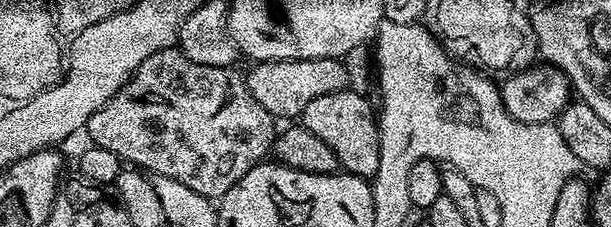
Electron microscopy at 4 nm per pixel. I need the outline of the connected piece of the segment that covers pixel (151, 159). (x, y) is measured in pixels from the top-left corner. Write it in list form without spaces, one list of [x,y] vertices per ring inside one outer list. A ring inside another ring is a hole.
[[[176,46],[151,53],[151,57],[147,57],[147,61],[143,61],[143,65],[139,65],[137,72],[117,90],[115,97],[107,100],[89,118],[87,124],[87,132],[89,131],[88,142],[115,153],[118,159],[122,161],[130,159],[133,162],[130,164],[133,164],[136,168],[144,169],[153,175],[174,178],[175,181],[179,181],[182,185],[187,185],[188,188],[195,190],[196,193],[205,195],[206,198],[212,201],[220,200],[221,196],[227,193],[227,189],[231,185],[238,183],[256,163],[262,162],[272,152],[273,140],[275,138],[275,130],[273,131],[273,123],[275,124],[274,115],[267,113],[267,109],[263,109],[263,105],[259,105],[259,101],[255,101],[255,97],[251,97],[244,78],[240,74],[237,76],[235,72],[236,70],[233,67],[195,65],[195,61],[188,59]]]

